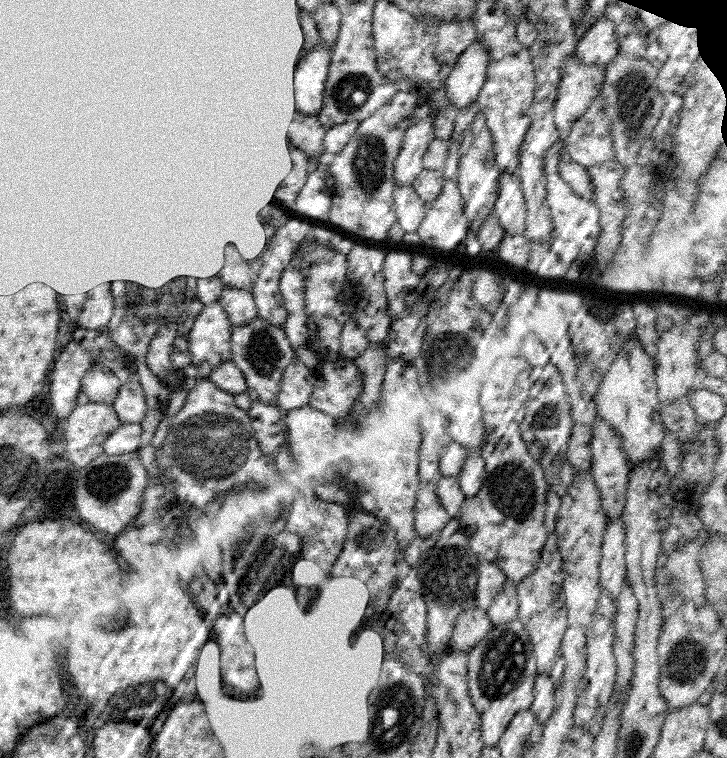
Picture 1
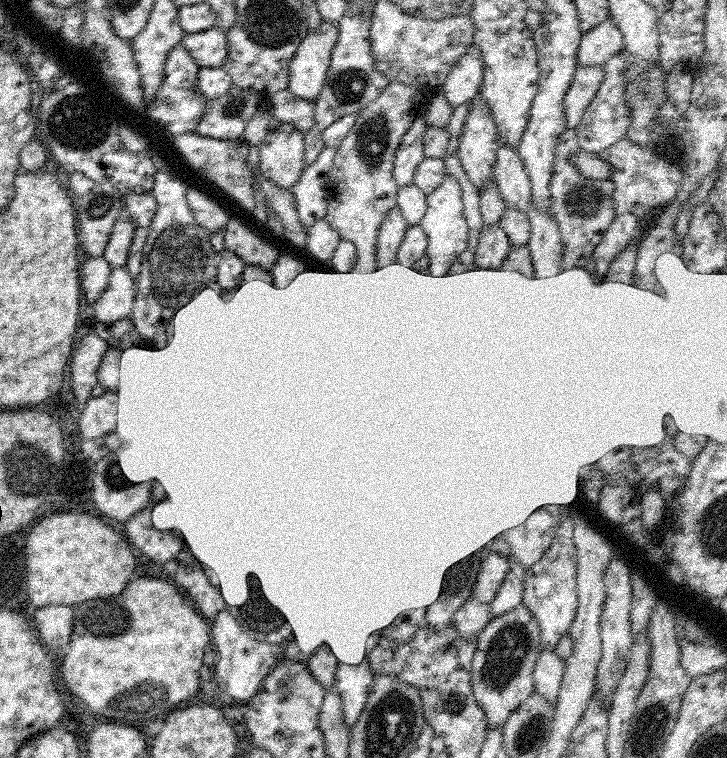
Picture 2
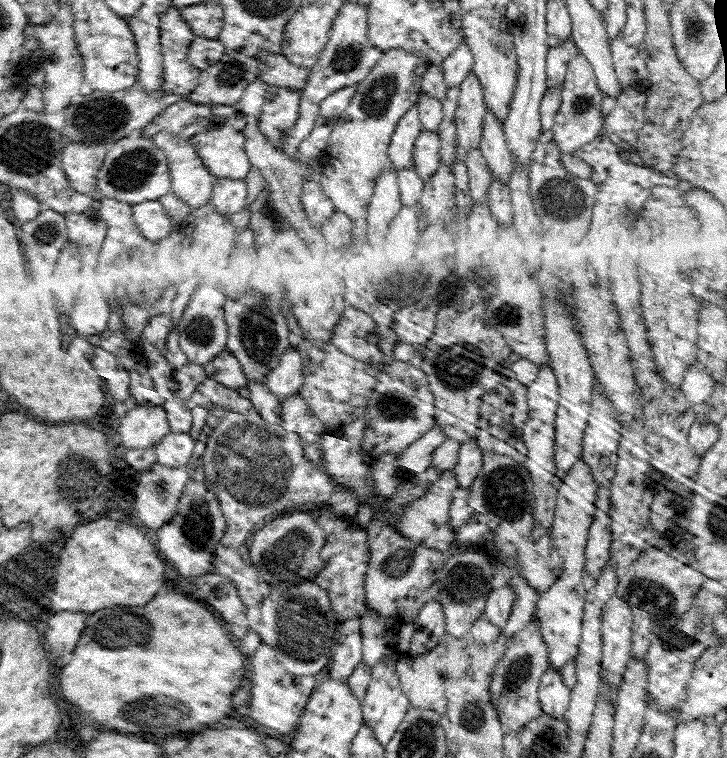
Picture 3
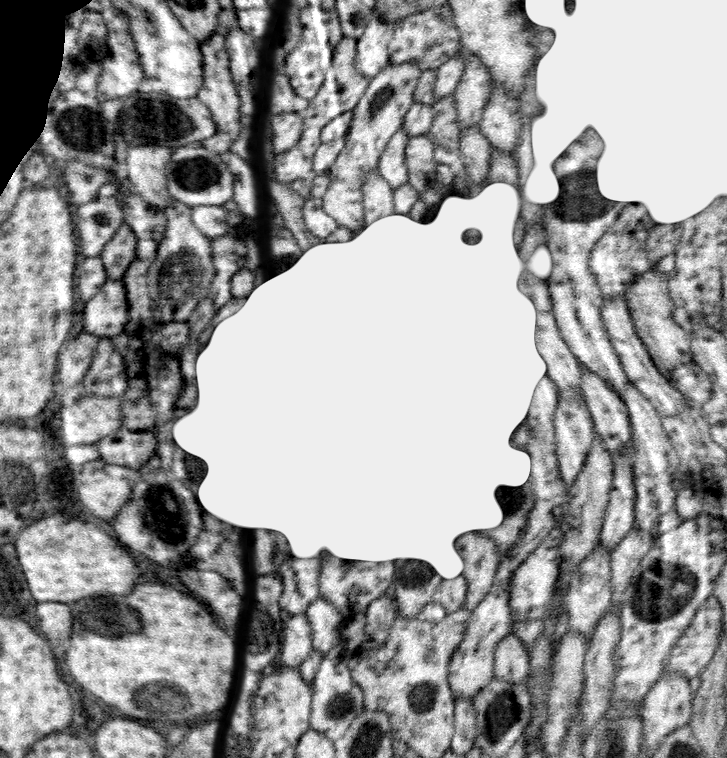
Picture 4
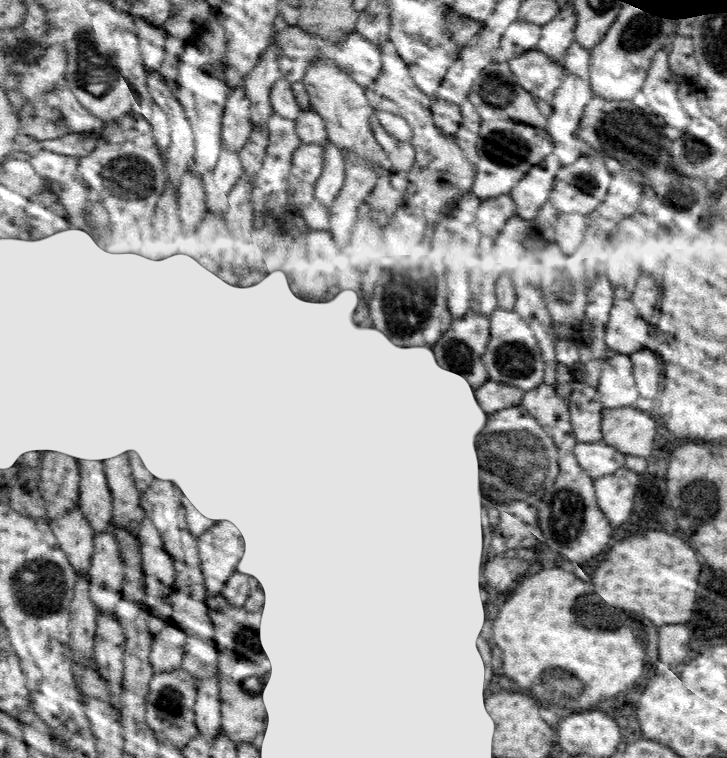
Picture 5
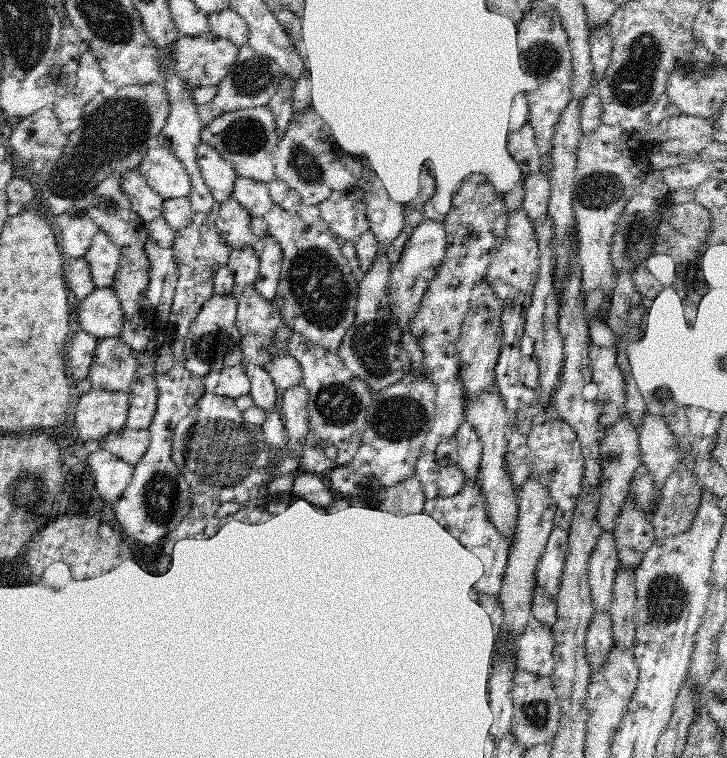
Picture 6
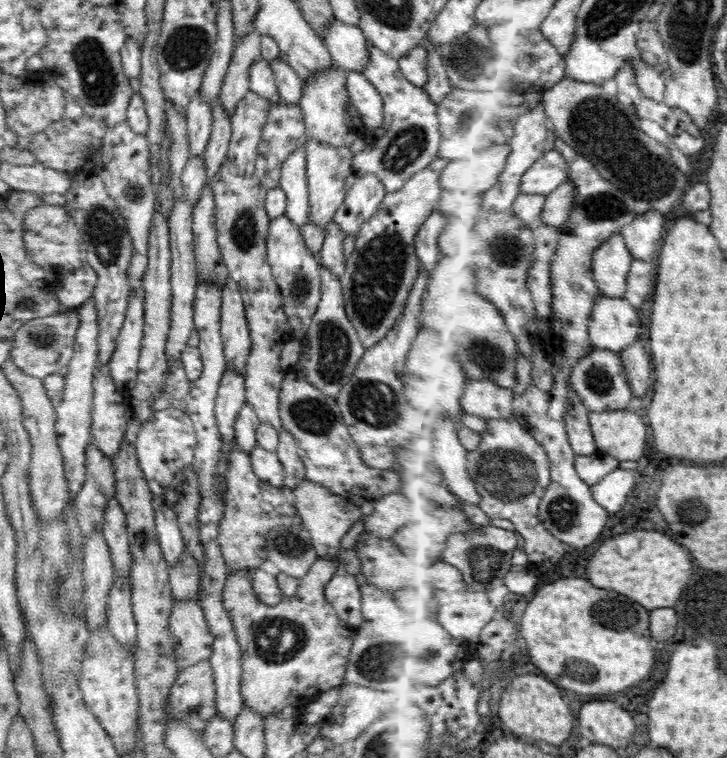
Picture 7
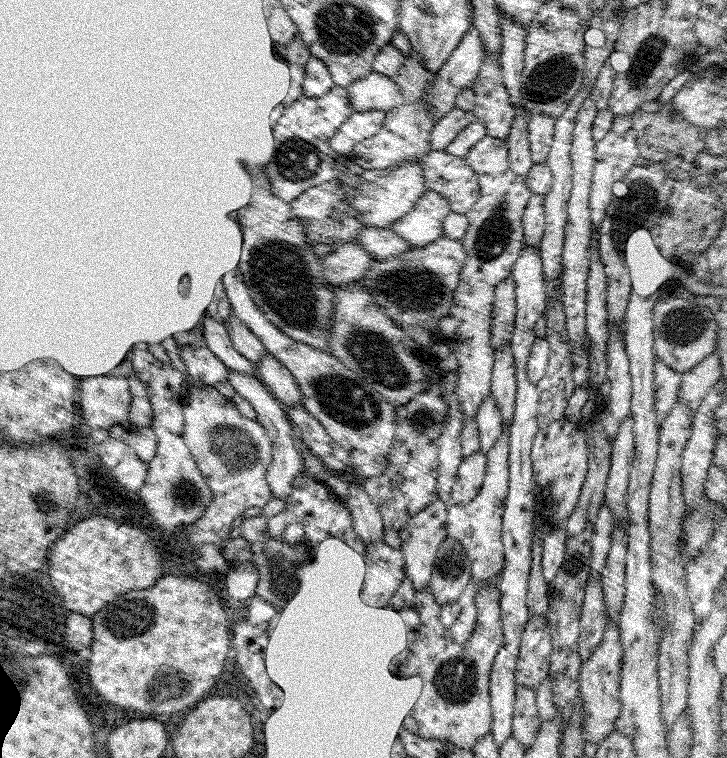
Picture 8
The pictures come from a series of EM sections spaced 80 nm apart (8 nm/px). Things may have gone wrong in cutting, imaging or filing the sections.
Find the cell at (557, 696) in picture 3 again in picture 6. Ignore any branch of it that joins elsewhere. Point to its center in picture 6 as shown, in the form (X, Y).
(534, 648)

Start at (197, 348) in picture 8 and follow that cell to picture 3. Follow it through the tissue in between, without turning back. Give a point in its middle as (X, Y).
(225, 369)

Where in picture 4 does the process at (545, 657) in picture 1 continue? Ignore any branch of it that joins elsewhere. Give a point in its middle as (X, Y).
(535, 580)

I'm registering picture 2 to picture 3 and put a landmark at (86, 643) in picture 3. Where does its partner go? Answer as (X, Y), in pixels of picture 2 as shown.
(80, 633)

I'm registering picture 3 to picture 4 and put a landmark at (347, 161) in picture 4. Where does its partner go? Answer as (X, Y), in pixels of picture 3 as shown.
(350, 139)

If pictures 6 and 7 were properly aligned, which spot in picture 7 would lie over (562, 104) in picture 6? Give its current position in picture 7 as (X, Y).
(167, 97)

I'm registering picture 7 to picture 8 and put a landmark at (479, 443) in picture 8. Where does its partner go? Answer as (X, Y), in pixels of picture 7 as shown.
(253, 432)

